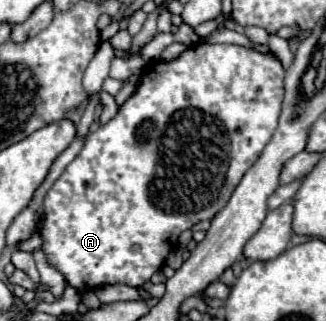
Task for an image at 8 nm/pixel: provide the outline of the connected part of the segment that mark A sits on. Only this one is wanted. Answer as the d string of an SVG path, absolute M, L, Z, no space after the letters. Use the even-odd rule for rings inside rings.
M202 42L192 48L188 48L184 54L180 54L176 60L170 62L154 62L148 66L140 78L138 90L118 108L118 114L108 122L98 126L94 132L88 134L86 144L82 152L70 162L64 170L64 174L52 184L44 198L44 210L46 210L46 220L44 220L44 246L42 250L46 252L48 260L52 266L56 266L66 282L70 282L76 290L92 290L102 284L118 284L124 282L128 286L142 286L144 282L150 280L150 276L162 268L164 258L168 256L170 250L174 250L178 236L192 228L200 220L212 220L212 216L226 206L230 200L234 188L238 186L240 178L246 174L246 170L258 160L260 152L264 146L270 142L278 116L280 116L280 104L284 96L284 70L280 66L280 60L274 54L260 54L236 44L210 44Z

